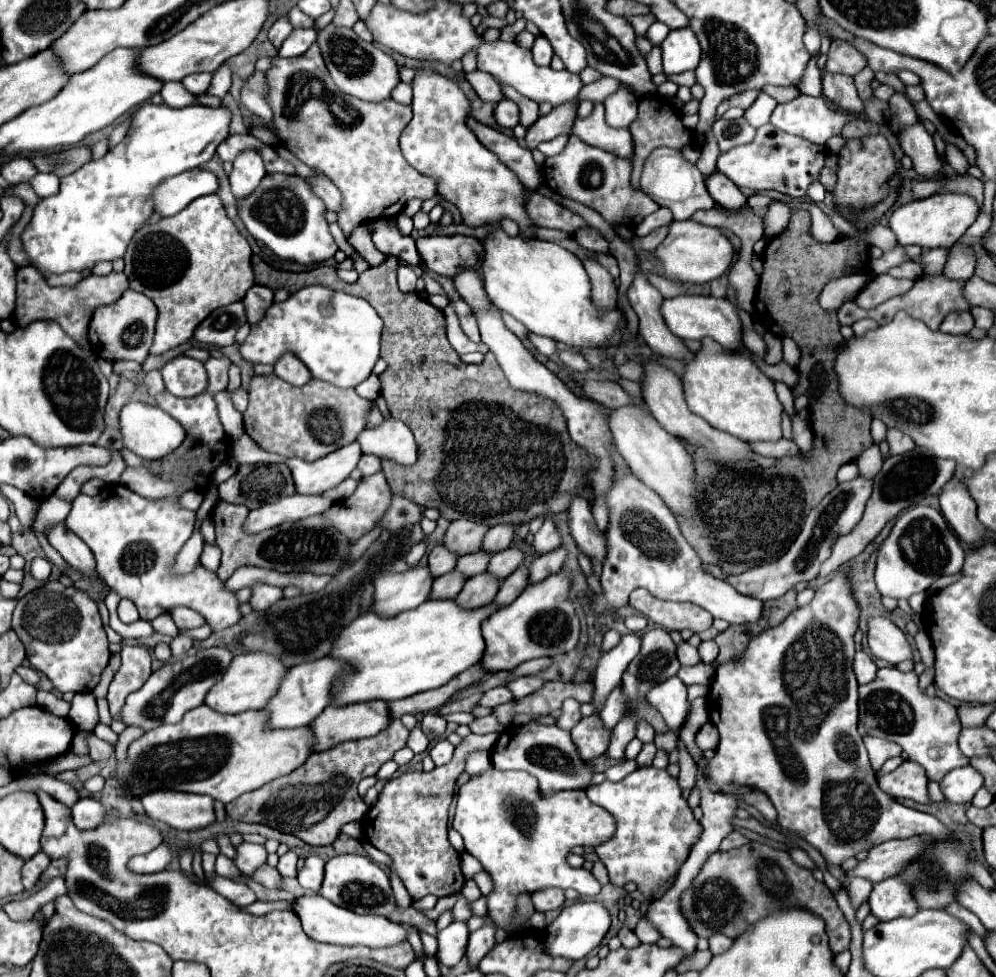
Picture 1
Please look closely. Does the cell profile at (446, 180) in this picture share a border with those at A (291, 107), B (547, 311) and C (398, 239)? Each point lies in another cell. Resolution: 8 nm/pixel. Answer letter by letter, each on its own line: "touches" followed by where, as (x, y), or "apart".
A: touches (407, 160)
B: touches (526, 236)
C: apart

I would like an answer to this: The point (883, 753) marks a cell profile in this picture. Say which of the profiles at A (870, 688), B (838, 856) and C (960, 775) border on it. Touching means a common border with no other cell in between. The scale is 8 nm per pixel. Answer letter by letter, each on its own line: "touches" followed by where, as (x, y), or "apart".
A: touches (886, 739)
B: touches (867, 755)
C: apart

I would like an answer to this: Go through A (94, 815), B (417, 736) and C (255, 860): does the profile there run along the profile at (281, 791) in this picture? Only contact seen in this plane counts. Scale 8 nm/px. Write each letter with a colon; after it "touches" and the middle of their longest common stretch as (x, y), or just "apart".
A: apart
B: touches (407, 737)
C: apart

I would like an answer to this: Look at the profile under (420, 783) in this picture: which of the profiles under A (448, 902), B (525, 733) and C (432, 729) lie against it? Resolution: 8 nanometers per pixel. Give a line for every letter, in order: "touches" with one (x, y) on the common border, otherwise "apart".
A: touches (447, 895)
B: touches (495, 741)
C: apart

